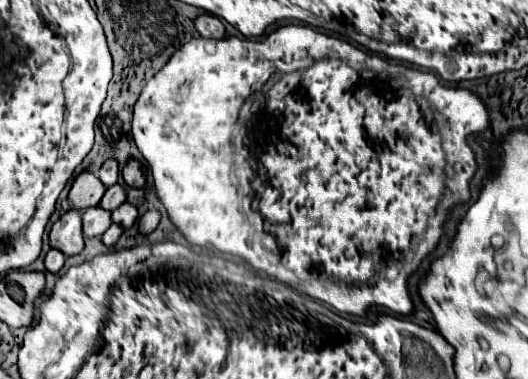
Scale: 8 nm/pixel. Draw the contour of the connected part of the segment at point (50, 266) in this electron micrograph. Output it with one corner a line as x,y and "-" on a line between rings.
51,248
51,250
45,254
45,270
47,270
47,272
57,274
57,272
63,268
63,264
65,264
65,256
63,256
61,252
57,252
57,250

